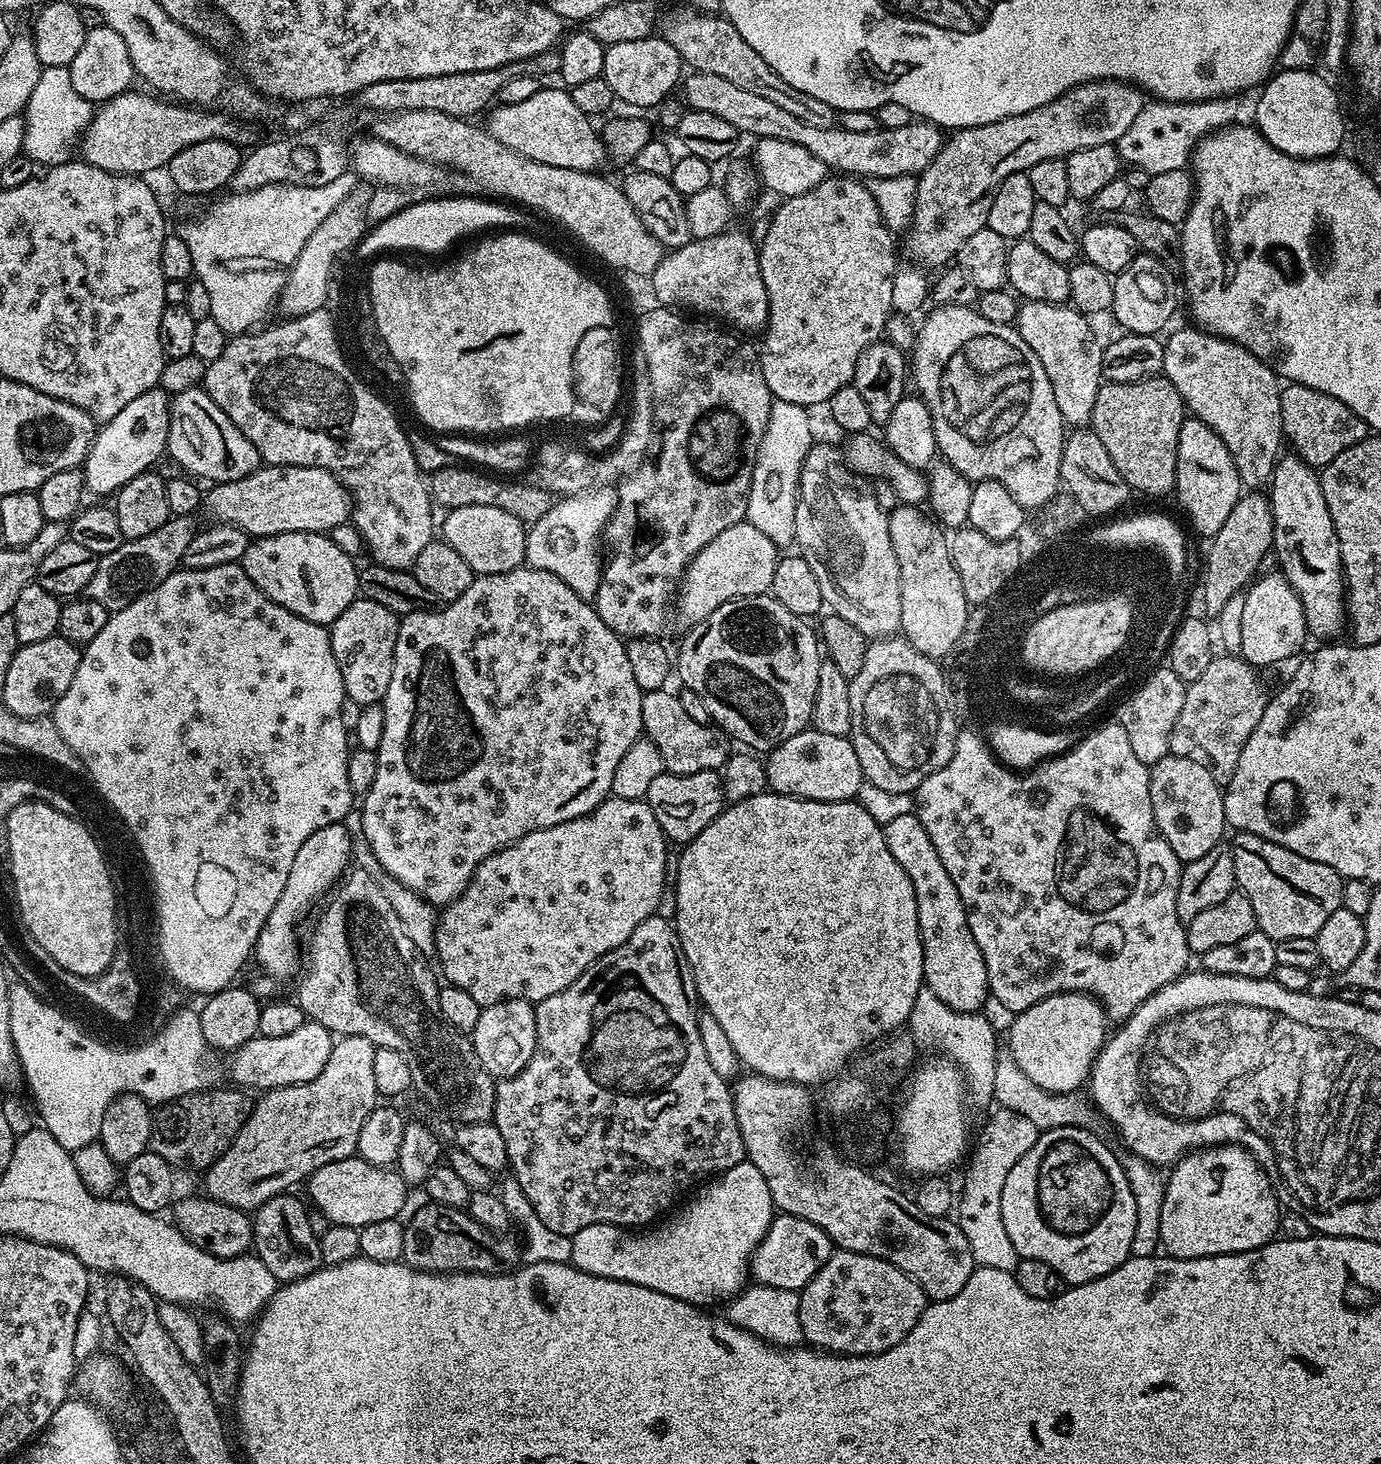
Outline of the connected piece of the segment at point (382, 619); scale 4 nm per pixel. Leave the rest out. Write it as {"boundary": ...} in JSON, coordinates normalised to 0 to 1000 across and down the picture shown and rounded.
{"boundary":[[[259,408],[239,428],[242,449],[248,460],[249,475],[258,482],[274,481],[282,469],[282,458],[285,458],[285,441],[290,424],[286,418],[274,414],[274,411]]]}

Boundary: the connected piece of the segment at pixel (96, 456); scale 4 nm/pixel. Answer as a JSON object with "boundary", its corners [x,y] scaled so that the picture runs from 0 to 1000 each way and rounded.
{"boundary":[[[114,264],[106,266],[106,269],[100,269],[100,272],[83,283],[83,286],[75,288],[59,318],[62,334],[66,338],[67,336],[70,340],[78,340],[91,332],[94,327],[100,327],[100,324],[108,322],[112,318],[110,316],[116,311],[119,311],[122,305],[124,279],[122,268]]]}

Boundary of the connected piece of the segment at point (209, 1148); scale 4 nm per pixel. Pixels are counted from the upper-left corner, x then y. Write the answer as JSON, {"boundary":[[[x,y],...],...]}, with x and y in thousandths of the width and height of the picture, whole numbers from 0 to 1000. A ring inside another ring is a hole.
{"boundary":[[[159,742],[132,748],[117,755],[111,762],[109,786],[125,796],[139,795],[144,799],[150,798],[171,776],[181,759],[175,744]]]}

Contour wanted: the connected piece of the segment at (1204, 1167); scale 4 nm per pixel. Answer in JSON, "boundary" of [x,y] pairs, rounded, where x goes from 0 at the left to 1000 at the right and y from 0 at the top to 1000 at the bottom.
{"boundary":[[[881,781],[864,786],[848,796],[846,801],[849,801],[845,801],[841,818],[840,852],[851,861],[902,855],[917,851],[925,846],[928,823],[921,812],[921,805],[902,784],[896,781]]]}

